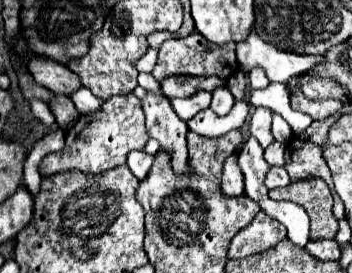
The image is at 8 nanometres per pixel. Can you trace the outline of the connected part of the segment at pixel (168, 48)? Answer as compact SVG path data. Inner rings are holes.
M192 33L190 37L168 39L168 41L162 43L152 75L156 77L156 81L162 81L170 75L200 75L200 77L216 75L216 77L228 79L236 71L238 71L236 43L230 41L228 45L212 45L210 41L204 41L204 37L200 37L200 33Z

